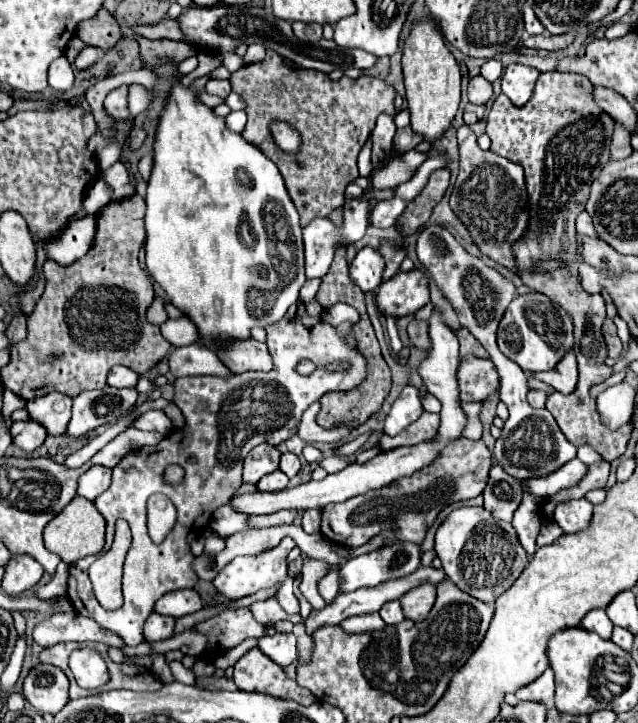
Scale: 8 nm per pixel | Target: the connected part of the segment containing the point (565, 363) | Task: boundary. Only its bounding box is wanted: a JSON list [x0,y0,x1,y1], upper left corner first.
[528,351,578,393]

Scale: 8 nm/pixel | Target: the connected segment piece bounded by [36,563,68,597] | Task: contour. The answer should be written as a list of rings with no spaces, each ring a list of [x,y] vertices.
[[[60,563],[54,579],[48,585],[40,587],[36,591],[36,595],[40,595],[40,597],[60,597],[60,595],[64,595],[66,593],[66,577],[68,577],[68,565]]]

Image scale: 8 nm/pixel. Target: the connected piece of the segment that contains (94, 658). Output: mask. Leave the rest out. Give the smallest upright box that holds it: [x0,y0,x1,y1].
[70,649,108,689]

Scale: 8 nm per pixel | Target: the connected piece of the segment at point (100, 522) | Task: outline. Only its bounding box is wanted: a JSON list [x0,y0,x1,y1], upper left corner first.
[44,497,104,565]

